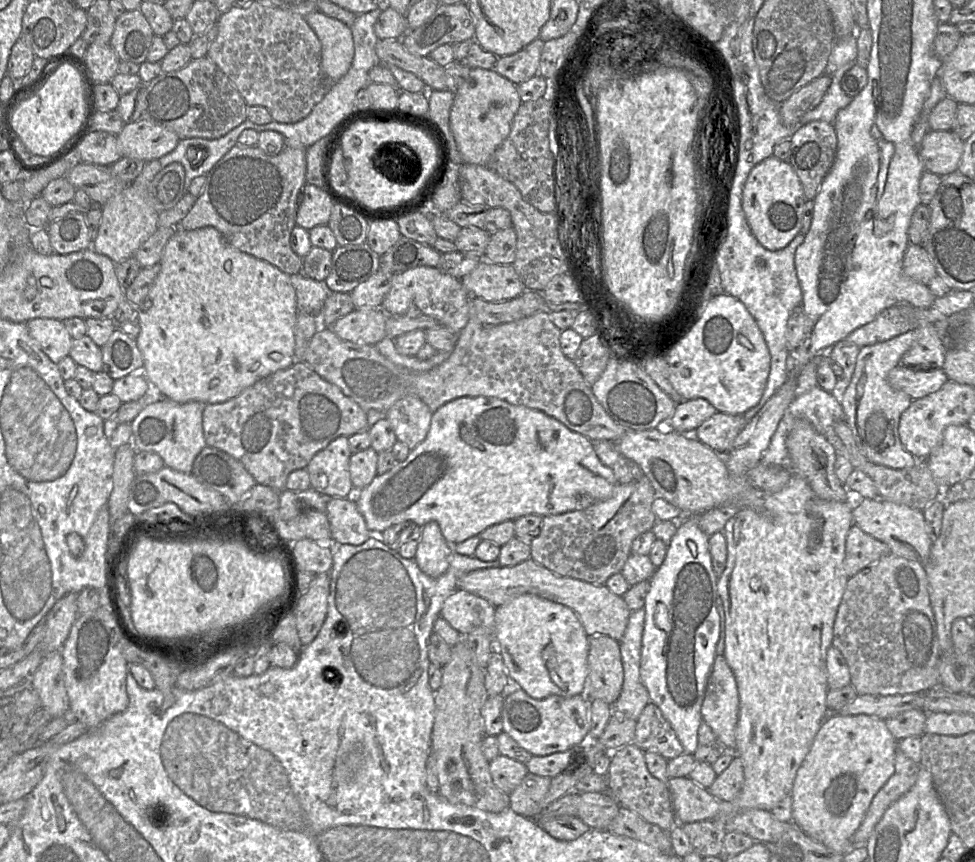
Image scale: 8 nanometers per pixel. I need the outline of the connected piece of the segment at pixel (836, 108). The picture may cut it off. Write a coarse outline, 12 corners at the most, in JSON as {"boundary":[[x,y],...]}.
{"boundary":[[839,79],[832,82],[821,102],[804,114],[798,125],[811,121],[833,123],[853,98]]}

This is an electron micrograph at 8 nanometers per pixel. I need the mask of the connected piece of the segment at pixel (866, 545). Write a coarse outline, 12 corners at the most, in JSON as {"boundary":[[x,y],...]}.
{"boundary":[[851,525],[848,577],[890,554],[886,543]]}

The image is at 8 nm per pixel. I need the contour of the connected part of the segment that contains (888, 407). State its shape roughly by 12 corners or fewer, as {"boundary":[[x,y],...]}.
{"boundary":[[911,329],[862,347],[841,397],[870,461],[911,468],[899,436],[913,399],[888,373],[914,343]]}

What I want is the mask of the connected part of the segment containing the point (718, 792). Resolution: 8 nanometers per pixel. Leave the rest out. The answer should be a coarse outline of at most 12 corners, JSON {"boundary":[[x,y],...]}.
{"boundary":[[734,755],[708,791],[733,801],[743,785],[743,762]]}

